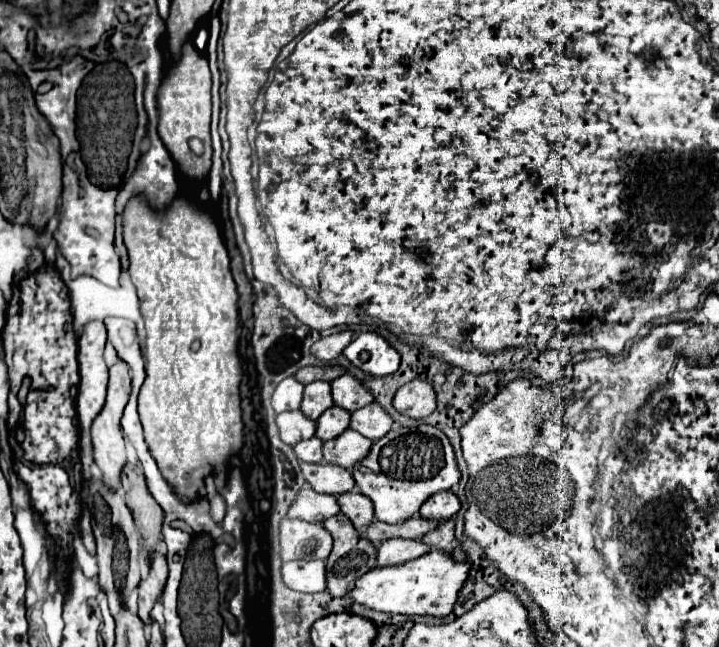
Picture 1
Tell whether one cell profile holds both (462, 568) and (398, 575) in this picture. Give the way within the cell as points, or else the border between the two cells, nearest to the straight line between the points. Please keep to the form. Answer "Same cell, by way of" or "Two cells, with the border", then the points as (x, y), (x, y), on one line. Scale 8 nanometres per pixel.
Same cell, by way of (459, 570), (416, 588)

